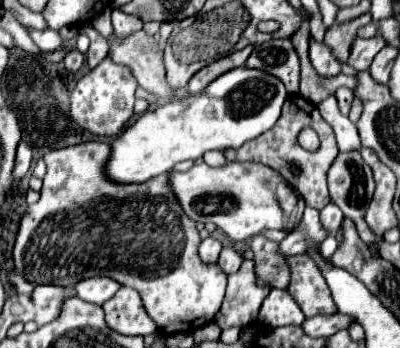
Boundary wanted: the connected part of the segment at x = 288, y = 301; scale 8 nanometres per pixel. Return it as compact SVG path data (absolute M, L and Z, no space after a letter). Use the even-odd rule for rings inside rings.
M271 288L269 296L263 300L263 306L259 310L257 322L261 326L269 328L281 328L289 324L301 324L305 320L305 314L301 312L299 304L293 300L293 296L285 290L281 292L279 288Z

